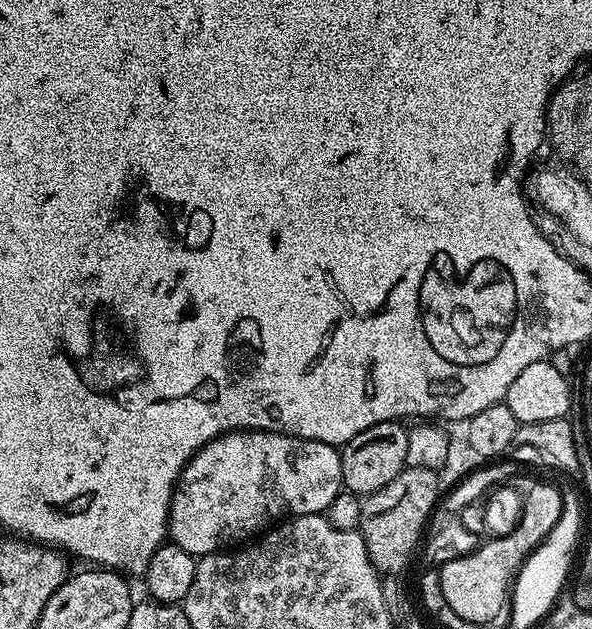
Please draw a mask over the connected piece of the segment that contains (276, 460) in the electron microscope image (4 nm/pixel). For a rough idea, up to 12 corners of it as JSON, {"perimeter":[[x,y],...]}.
{"perimeter":[[231,430],[184,463],[166,534],[219,552],[325,511],[337,447]]}

